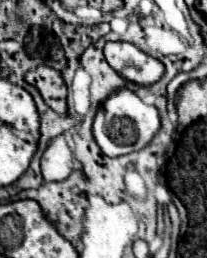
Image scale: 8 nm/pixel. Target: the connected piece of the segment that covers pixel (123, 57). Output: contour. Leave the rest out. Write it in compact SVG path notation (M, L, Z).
M106 42L104 56L120 76L136 84L154 84L164 72L160 60L144 54L138 46L130 42Z

